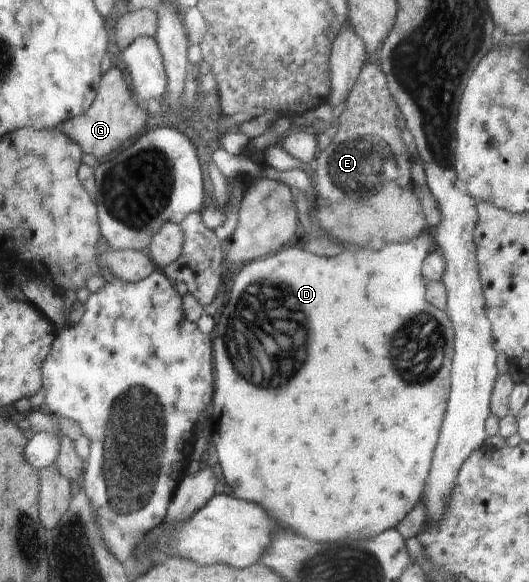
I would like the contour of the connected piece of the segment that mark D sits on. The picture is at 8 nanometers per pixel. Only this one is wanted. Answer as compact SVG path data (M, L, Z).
M430 228L408 243L386 244L378 251L346 247L338 255L322 257L304 250L301 245L288 246L288 249L280 249L271 256L245 264L238 275L232 276L228 305L224 305L222 315L218 313L215 317L216 324L212 334L215 388L210 411L220 411L220 417L210 419L208 436L216 447L218 463L221 464L225 482L232 487L232 493L241 500L261 505L278 525L299 536L318 543L374 539L379 533L396 528L423 497L434 448L447 408L453 353L453 325L449 315L445 309L434 307L425 298L427 289L421 265L426 255L434 249L434 245Z

